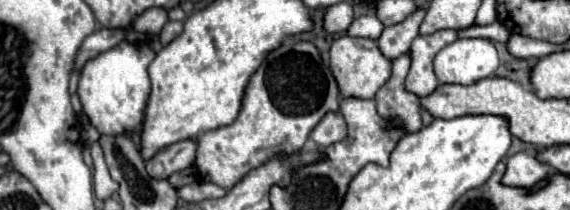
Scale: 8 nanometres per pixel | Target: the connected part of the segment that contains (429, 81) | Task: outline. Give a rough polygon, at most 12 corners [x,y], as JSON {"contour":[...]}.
{"contour":[[456,30],[418,36],[406,90],[418,98],[438,88],[434,56],[456,40]]}

